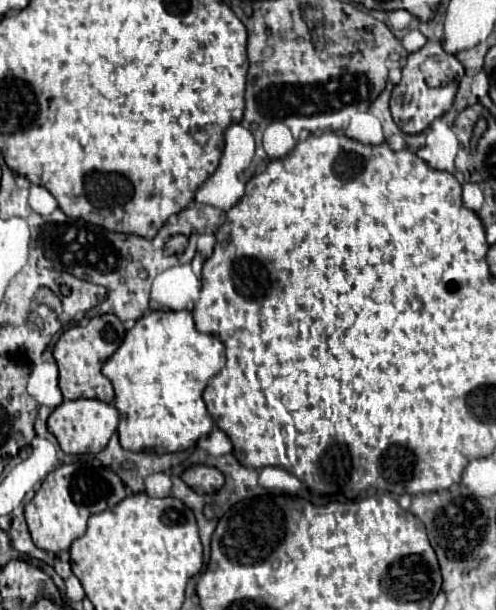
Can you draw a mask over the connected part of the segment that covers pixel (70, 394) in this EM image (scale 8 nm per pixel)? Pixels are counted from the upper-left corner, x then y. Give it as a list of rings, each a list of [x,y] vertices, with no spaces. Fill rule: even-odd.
[[[115,315],[93,317],[87,325],[83,327],[75,325],[59,337],[53,355],[59,365],[59,387],[65,399],[85,397],[85,399],[99,399],[105,403],[113,403],[113,385],[101,373],[101,367],[103,361],[107,361],[123,343],[123,337],[125,337],[125,327]]]

